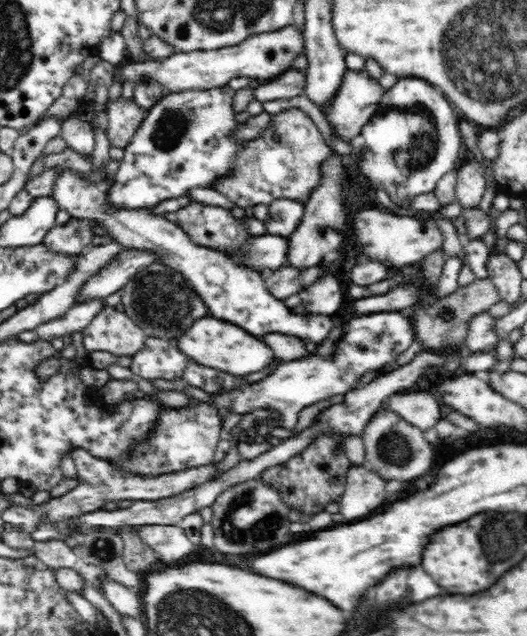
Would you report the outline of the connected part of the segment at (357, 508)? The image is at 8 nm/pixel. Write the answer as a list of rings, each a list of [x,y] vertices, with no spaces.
[[[351,465],[346,474],[345,492],[338,500],[339,510],[347,520],[357,520],[373,514],[387,494],[387,481],[363,465]]]

